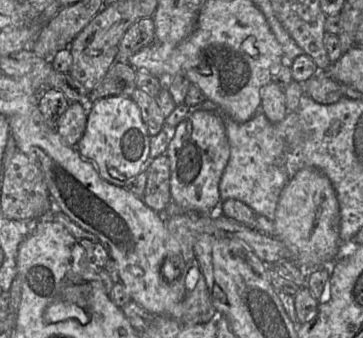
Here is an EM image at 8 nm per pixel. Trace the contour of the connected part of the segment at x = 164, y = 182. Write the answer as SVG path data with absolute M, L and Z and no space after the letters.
M166 154L148 162L147 182L142 199L154 211L161 213L172 201L170 194L170 167Z

